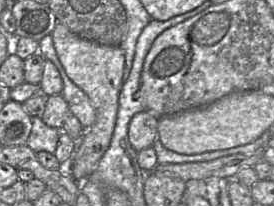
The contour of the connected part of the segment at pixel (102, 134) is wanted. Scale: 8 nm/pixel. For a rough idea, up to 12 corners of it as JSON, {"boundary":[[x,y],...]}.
{"boundary":[[51,32],[67,76],[96,119],[63,171],[81,183],[109,147],[123,84],[119,46]]}

